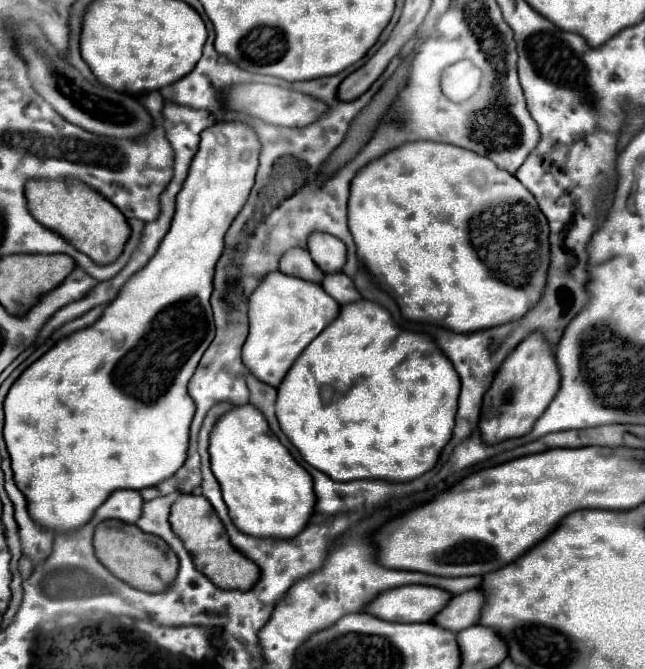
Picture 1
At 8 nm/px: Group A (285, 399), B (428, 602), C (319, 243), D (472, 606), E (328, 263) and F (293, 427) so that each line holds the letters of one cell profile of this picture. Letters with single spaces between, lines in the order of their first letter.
A F
B
C E
D

